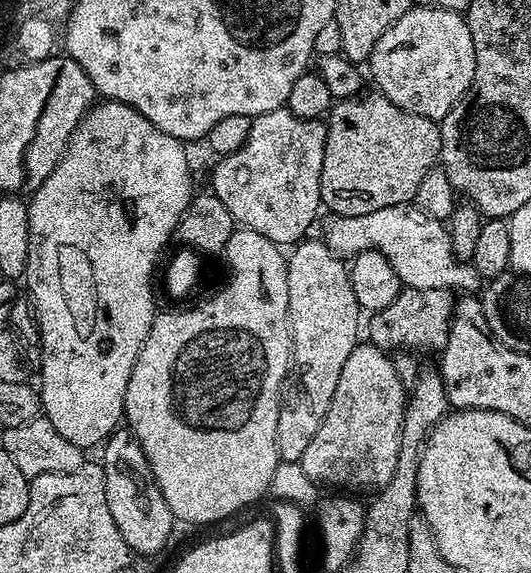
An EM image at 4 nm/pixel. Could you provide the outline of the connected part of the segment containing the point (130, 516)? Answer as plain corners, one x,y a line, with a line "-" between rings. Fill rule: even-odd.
119,428
106,439
101,447
100,465
104,472
104,496
108,496
108,512
112,512
112,520
116,520
116,528
120,528
120,536
135,554
158,554
170,542
170,533
176,527
174,514
168,508
164,496
154,479
152,468
148,464
148,456
144,456
144,448
140,440
128,428

